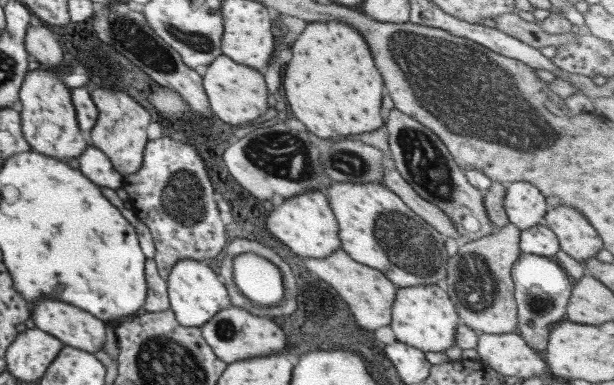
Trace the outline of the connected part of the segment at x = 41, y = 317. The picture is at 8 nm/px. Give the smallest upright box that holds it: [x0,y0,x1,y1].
[30,297,105,354]

